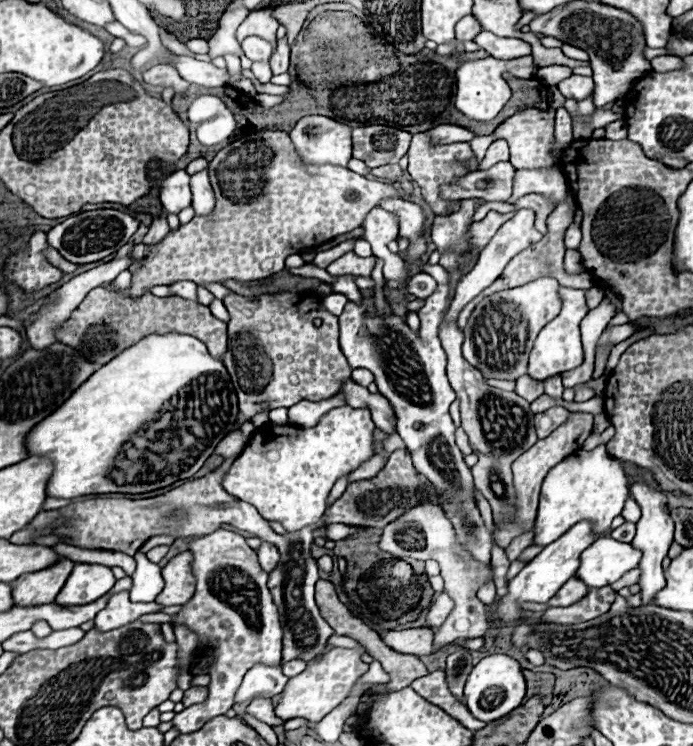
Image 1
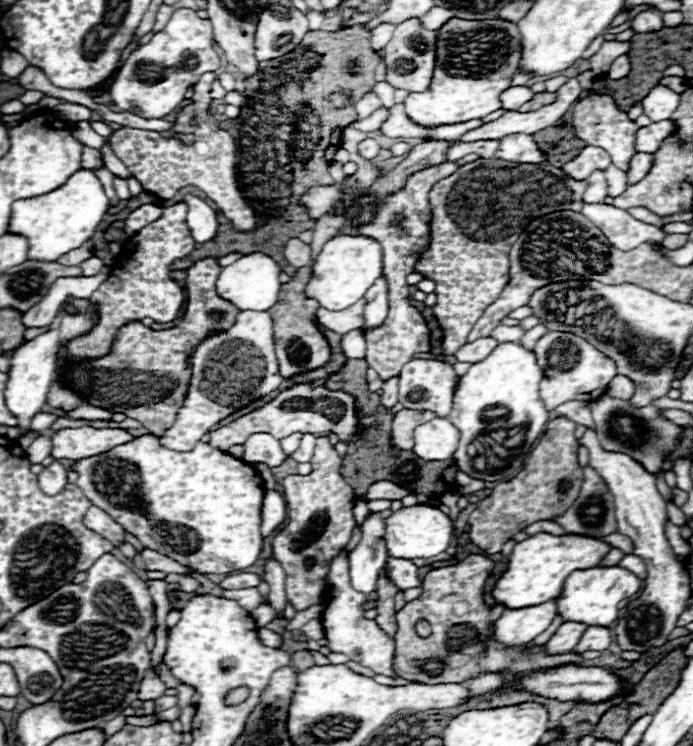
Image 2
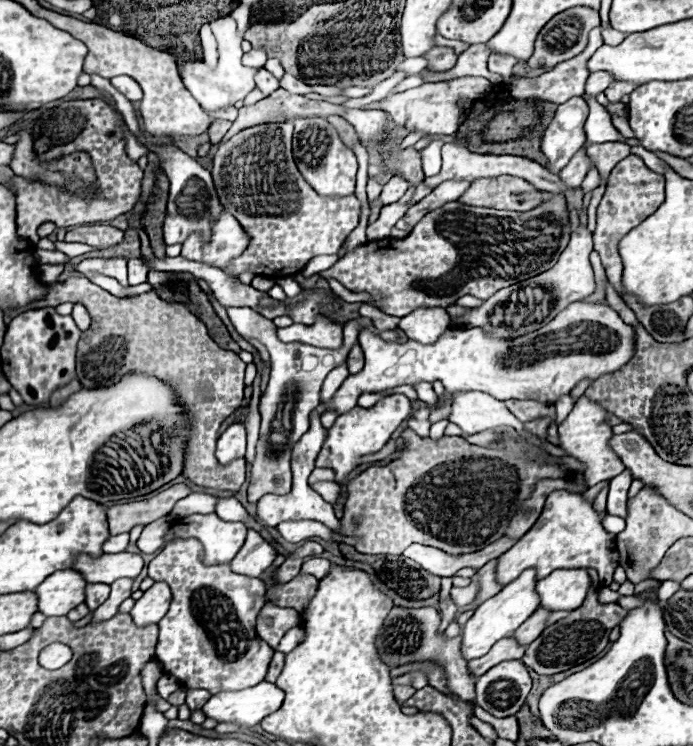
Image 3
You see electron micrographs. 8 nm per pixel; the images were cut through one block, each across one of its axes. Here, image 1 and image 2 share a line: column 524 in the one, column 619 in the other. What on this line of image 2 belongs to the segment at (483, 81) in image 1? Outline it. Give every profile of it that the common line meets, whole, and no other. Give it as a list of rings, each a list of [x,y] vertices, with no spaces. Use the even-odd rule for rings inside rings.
[[[620,56],[616,58],[616,62],[612,64],[612,68],[607,72],[607,77],[613,80],[618,80],[627,76],[630,71],[630,60],[628,56]]]

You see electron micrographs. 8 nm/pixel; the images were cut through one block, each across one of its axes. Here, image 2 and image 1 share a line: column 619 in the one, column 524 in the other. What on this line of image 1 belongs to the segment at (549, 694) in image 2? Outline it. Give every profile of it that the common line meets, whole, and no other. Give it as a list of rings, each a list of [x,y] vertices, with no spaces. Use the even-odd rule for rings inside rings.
[[[492,654],[492,656],[482,658],[470,672],[466,688],[464,688],[464,700],[466,700],[468,710],[472,712],[474,718],[482,722],[494,722],[510,714],[514,708],[522,704],[524,694],[526,694],[526,680],[522,676],[522,668],[514,658],[506,654]]]

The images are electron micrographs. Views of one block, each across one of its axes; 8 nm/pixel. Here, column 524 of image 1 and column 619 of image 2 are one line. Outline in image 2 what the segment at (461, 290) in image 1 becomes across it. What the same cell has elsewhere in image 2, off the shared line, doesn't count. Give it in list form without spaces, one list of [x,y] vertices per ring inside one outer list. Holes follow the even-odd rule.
[[[584,202],[582,214],[602,230],[602,234],[612,242],[612,246],[620,250],[632,250],[644,242],[660,244],[664,238],[660,228],[640,222],[632,218],[628,212],[612,204],[586,204]]]

